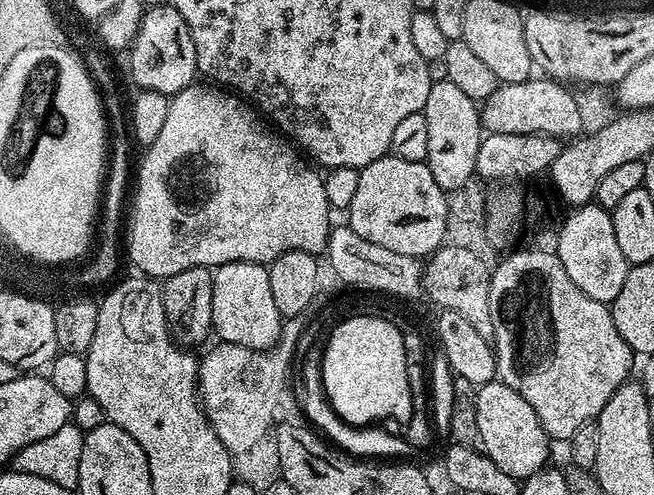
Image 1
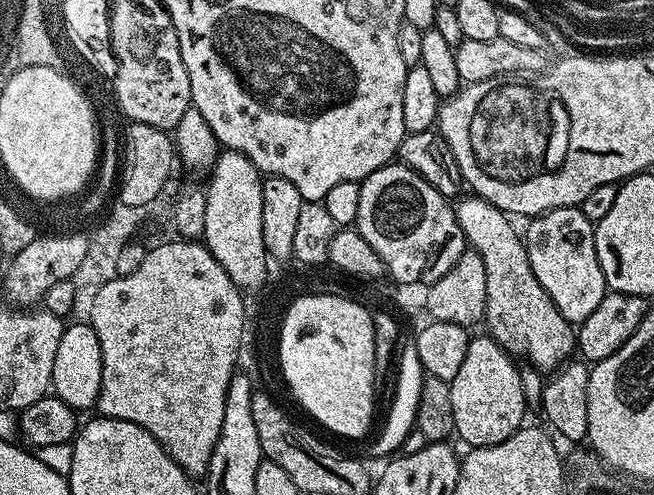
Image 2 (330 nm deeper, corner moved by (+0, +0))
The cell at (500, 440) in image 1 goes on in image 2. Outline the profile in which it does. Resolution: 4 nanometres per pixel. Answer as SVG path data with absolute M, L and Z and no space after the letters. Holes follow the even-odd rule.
M487 334L473 335L466 346L466 358L450 382L450 403L454 406L455 435L468 443L469 449L506 442L525 423L524 387L517 361L496 339Z

